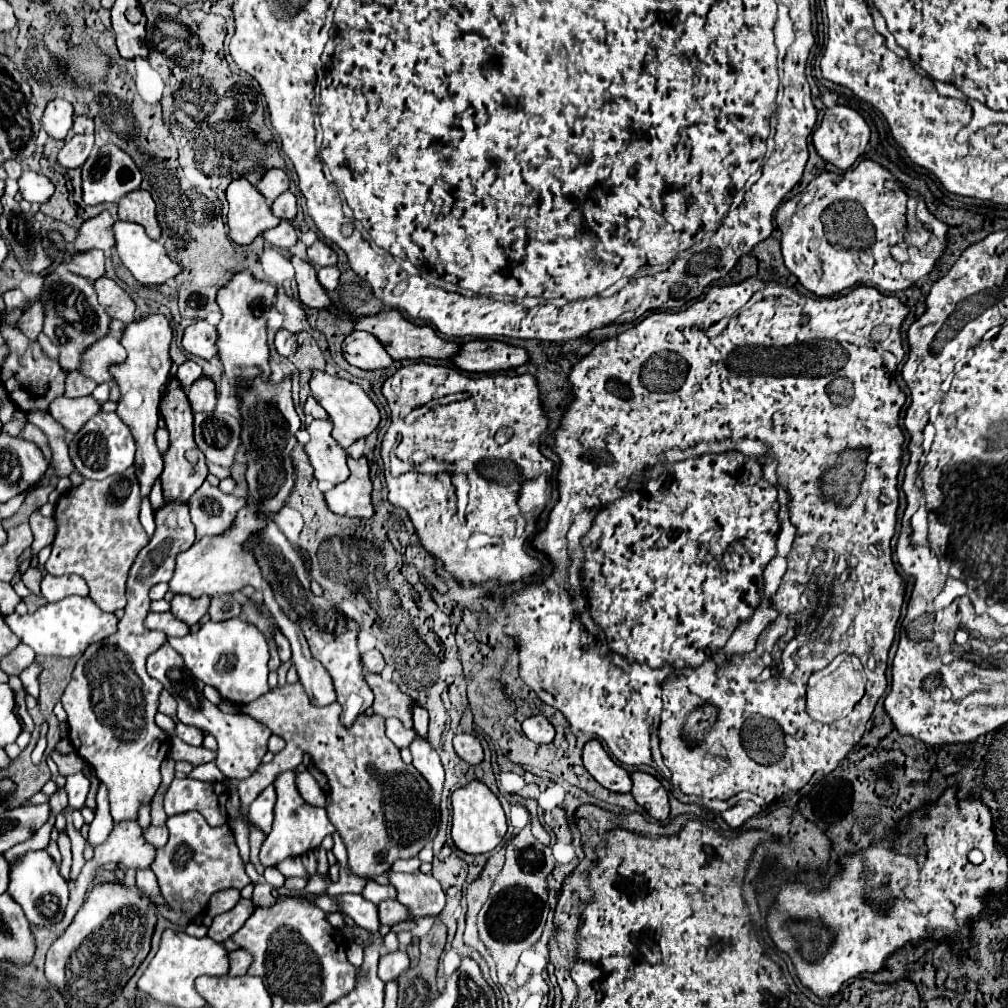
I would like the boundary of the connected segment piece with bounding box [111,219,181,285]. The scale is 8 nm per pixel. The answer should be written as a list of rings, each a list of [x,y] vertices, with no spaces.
[[[119,219],[113,223],[111,231],[121,263],[139,283],[161,285],[181,273],[181,267],[167,257],[165,247],[159,241],[149,239],[139,223]]]

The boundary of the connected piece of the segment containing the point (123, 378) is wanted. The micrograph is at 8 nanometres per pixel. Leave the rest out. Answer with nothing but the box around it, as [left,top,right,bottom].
[109,313,171,495]

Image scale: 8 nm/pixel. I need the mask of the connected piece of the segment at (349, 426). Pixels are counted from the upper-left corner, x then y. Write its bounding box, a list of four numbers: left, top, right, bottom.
[311,371,379,449]

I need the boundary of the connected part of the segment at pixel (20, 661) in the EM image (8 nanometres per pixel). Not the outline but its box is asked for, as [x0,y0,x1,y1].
[1,643,35,676]

